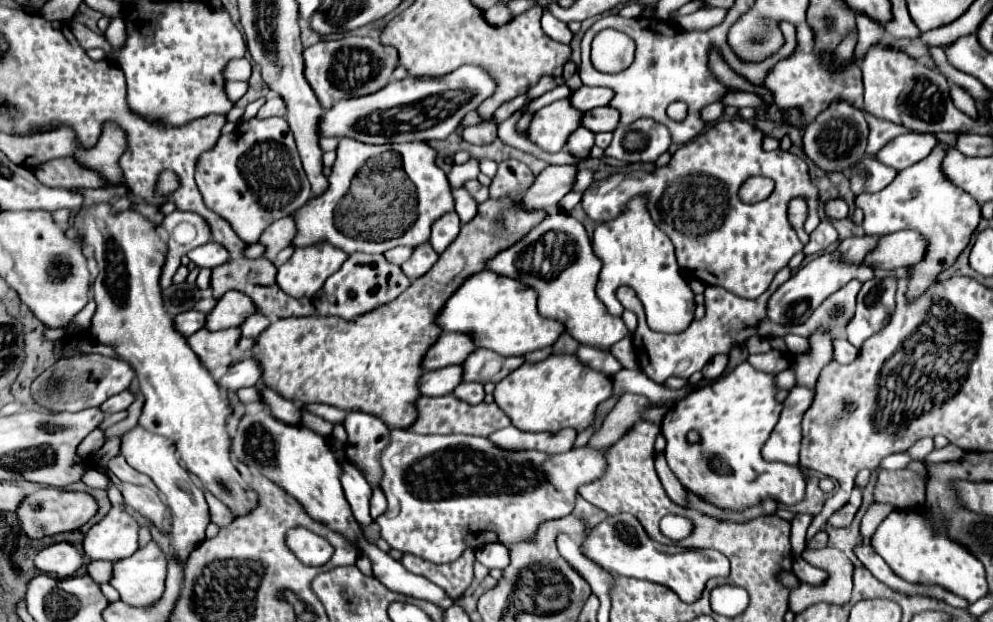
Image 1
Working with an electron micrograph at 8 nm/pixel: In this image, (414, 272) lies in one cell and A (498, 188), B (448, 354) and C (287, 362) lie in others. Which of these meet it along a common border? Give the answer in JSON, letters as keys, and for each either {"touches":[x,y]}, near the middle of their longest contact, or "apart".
{"A":"apart","B":"apart","C":{"touches":[428,271]}}

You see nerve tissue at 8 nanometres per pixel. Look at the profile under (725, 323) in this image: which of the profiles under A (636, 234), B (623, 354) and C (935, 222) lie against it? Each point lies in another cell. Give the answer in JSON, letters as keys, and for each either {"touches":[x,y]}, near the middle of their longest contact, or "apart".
{"A":{"touches":[644,311]},"B":{"touches":[634,351]},"C":"apart"}

